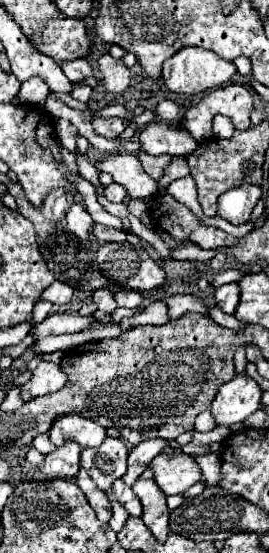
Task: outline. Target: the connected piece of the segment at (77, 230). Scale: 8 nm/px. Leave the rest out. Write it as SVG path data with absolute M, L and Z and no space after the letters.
M72 204L72 208L66 214L66 222L68 222L70 232L74 232L82 240L86 240L90 236L92 226L94 226L92 216L86 212L86 208L82 204Z

